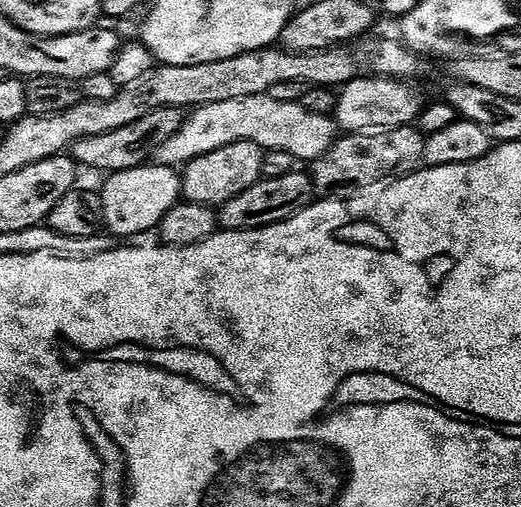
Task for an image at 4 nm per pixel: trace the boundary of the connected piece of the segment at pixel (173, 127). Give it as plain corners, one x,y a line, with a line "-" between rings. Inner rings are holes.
180,108
152,110
152,114
144,114
144,118
139,118
137,122
131,122
120,130
112,130
108,134
84,136
71,144
68,152
75,164
83,169
95,168
96,171
102,172
101,174
137,168
138,165
147,163
153,157
154,151
168,138
172,138
176,130
180,130
183,119
184,112

